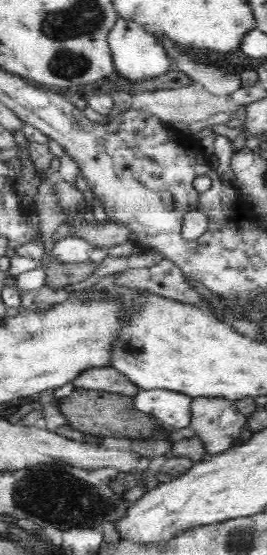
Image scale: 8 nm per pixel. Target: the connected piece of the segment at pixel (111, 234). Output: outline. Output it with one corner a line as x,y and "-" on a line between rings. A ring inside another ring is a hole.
112,221
94,225
80,226
74,236
88,241
94,248
107,248
124,244
125,242
134,242
132,231
128,227
114,224

